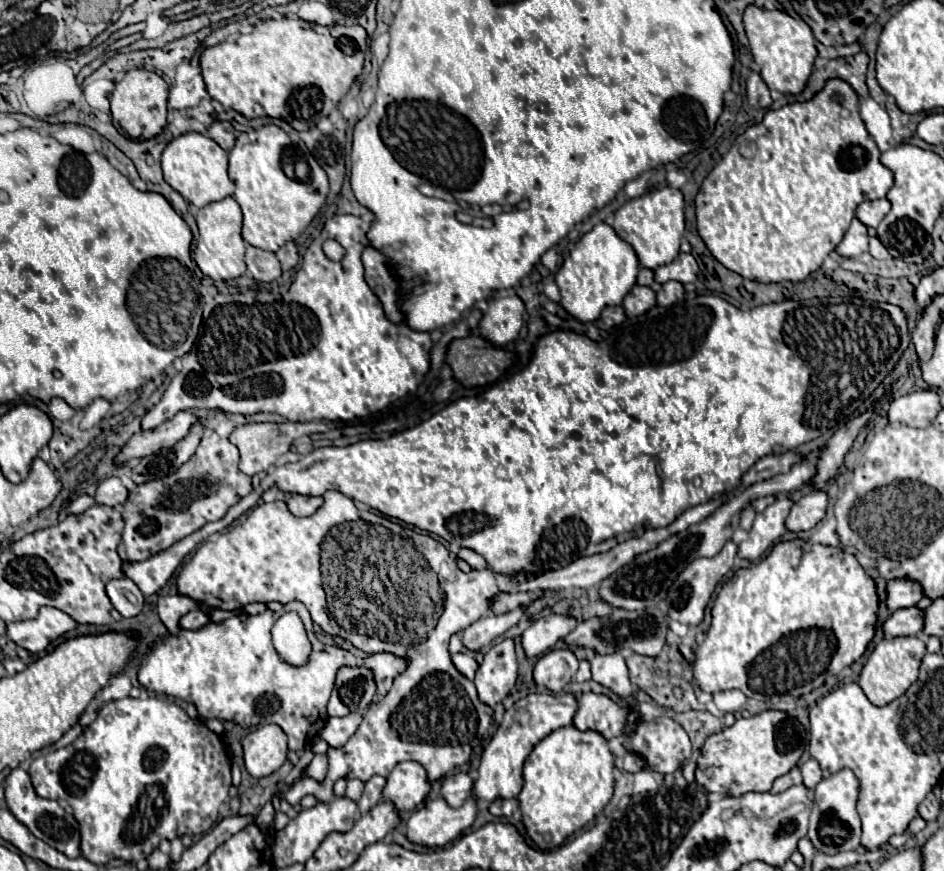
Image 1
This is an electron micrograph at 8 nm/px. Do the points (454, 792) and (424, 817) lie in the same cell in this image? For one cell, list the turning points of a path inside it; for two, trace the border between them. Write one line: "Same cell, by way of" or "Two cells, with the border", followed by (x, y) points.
Two cells, with the border (441, 795), (447, 801), (447, 804), (449, 804), (449, 806), (452, 806), (453, 808), (458, 808), (459, 806), (462, 806), (473, 795)

